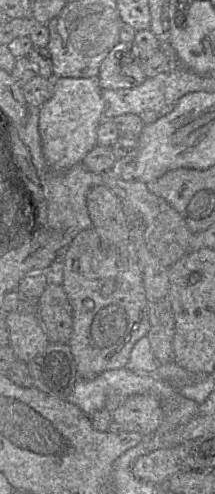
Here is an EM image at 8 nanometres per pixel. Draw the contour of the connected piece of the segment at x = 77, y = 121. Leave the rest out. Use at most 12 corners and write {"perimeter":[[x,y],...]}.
{"perimeter":[[98,77],[54,78],[40,107],[46,162],[66,171],[96,145]]}

